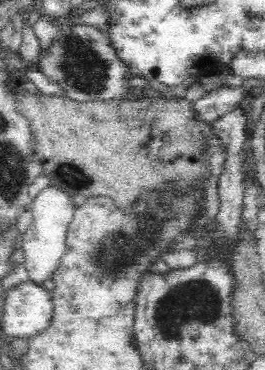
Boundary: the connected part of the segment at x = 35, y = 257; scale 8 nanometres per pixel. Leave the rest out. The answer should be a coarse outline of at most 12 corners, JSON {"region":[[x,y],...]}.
{"region":[[45,187],[23,235],[24,265],[39,286],[65,252],[70,195]]}

